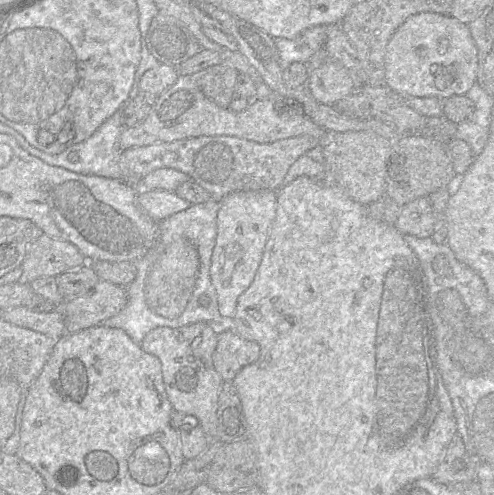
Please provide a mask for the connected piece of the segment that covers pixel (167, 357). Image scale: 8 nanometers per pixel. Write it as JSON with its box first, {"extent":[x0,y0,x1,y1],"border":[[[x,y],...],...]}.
{"extent":[139,322,224,440],"border":[[[197,322],[179,328],[157,327],[139,344],[146,353],[160,360],[166,394],[173,410],[195,416],[211,440],[217,435],[218,397],[224,382],[213,363],[217,339],[218,334],[210,324]]]}

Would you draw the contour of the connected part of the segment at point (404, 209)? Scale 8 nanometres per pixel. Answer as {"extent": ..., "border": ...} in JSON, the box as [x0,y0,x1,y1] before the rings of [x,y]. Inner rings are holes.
{"extent":[395,197,441,237],"border":[[[420,197],[401,207],[395,228],[402,235],[431,237],[441,224],[441,217],[433,211],[427,197]]]}

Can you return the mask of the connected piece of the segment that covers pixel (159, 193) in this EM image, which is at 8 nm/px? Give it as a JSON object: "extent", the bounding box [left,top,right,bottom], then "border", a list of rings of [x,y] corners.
{"extent":[137,190,191,222],"border":[[[165,190],[139,191],[137,199],[139,205],[156,222],[191,206],[191,203],[177,196],[175,192]]]}

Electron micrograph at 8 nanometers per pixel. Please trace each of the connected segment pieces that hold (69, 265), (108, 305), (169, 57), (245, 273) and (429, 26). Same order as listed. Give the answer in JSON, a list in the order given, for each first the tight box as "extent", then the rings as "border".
[{"extent":[19,234,87,284],"border":[[[43,234],[27,247],[19,282],[30,284],[37,278],[57,277],[87,263],[73,244]]]},{"extent":[65,280,127,333],"border":[[[99,280],[92,288],[65,302],[65,332],[76,333],[98,326],[121,312],[127,304],[127,290]]]},{"extent":[146,12,203,68],"border":[[[162,12],[151,21],[146,45],[160,63],[175,68],[203,49],[181,21]]]},{"extent":[210,190,277,317],"border":[[[244,190],[226,195],[217,214],[217,236],[210,265],[218,310],[222,317],[234,317],[239,296],[251,285],[275,220],[277,190]]]},{"extent":[384,14,477,98],"border":[[[447,14],[409,16],[391,36],[384,56],[385,85],[405,98],[465,95],[476,82],[477,48],[464,24]]]}]

